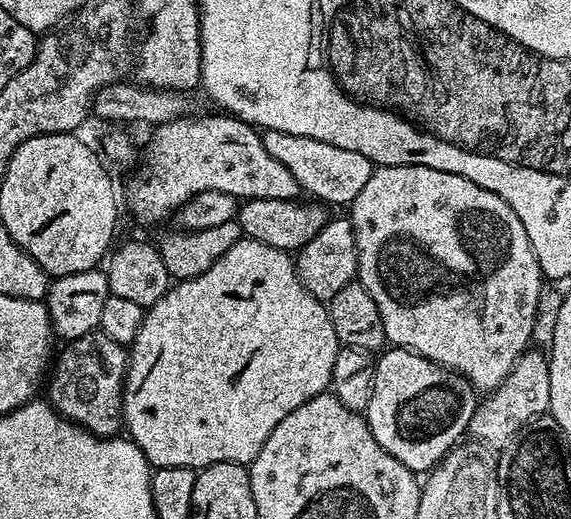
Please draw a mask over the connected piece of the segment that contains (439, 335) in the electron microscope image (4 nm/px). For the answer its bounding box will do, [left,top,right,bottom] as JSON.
[347,165,543,391]

